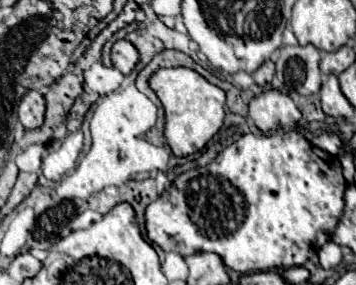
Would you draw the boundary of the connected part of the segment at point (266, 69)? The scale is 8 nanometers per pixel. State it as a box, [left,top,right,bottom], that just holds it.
[252,61,274,87]

